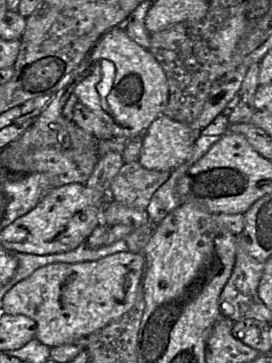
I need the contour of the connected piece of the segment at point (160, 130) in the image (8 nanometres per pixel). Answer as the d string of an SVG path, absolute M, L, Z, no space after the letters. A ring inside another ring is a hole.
M162 115L143 134L138 161L149 170L173 171L191 157L195 139L189 125Z

